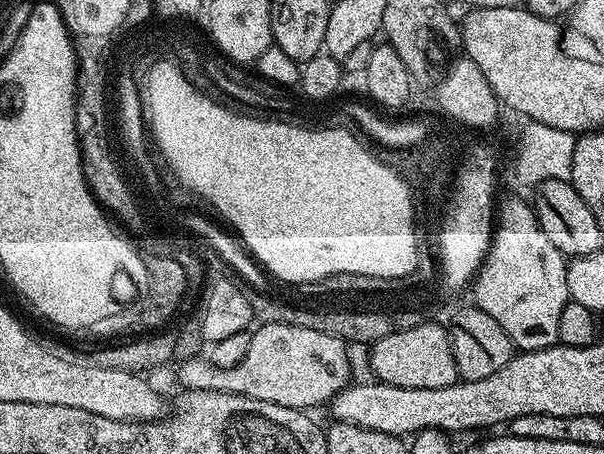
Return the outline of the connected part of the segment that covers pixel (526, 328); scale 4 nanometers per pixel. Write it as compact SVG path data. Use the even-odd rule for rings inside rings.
M511 197L512 199L501 200L500 206L496 211L496 226L493 232L493 239L490 243L490 250L486 254L481 267L473 278L472 292L474 291L473 302L484 313L488 313L488 317L492 317L500 325L500 329L504 329L504 333L508 333L508 337L513 341L515 348L519 352L523 351L539 351L545 347L552 347L558 343L558 330L560 329L560 313L564 313L564 305L571 302L568 293L568 273L566 272L567 256L560 253L560 249L556 249L556 245L552 245L552 241L548 241L548 236L544 233L544 229L538 223L538 216L535 208L530 207L525 198Z

